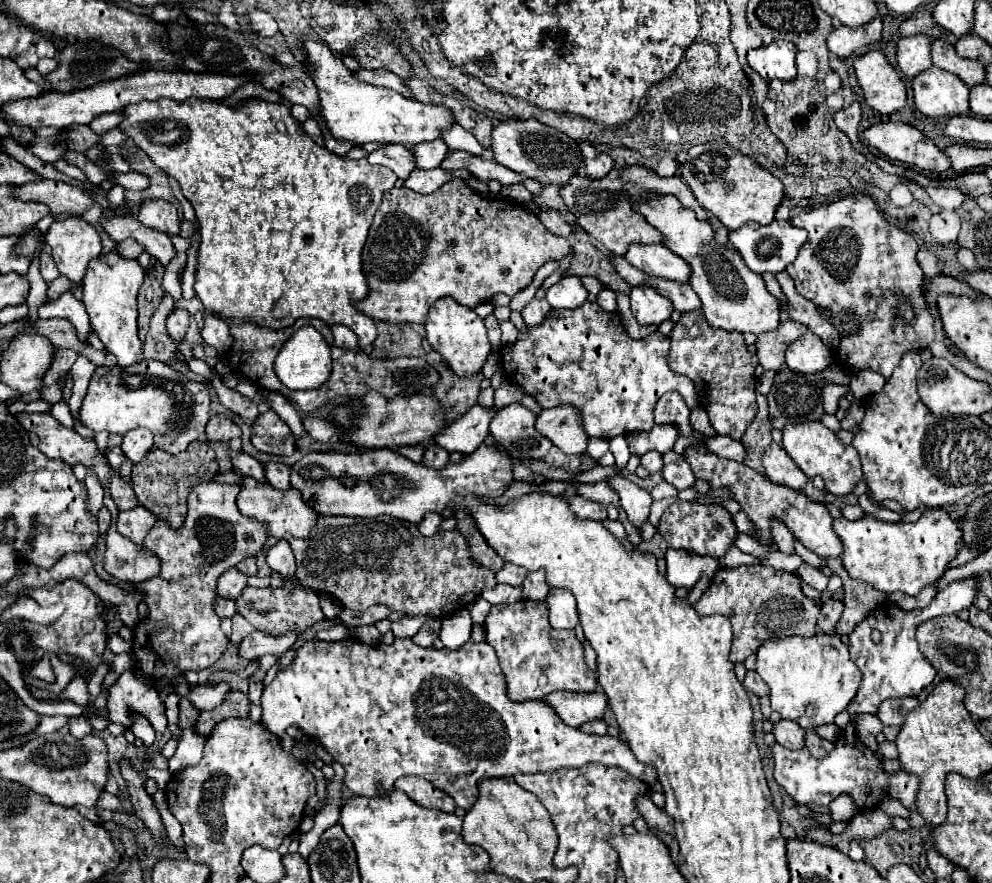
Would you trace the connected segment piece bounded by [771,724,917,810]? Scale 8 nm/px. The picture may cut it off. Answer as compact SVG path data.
M853 724L847 726L845 730L841 730L839 738L835 740L835 750L827 758L811 759L807 748L793 752L793 750L783 748L777 742L771 746L771 750L773 750L773 760L775 760L775 770L773 770L775 780L799 804L829 806L829 802L833 798L847 792L853 796L857 808L861 808L861 810L867 806L875 806L885 794L899 798L903 802L903 806L913 808L913 800L917 794L917 778L905 776L903 770L893 776L887 776L881 768L883 762L879 760L879 756L859 742Z

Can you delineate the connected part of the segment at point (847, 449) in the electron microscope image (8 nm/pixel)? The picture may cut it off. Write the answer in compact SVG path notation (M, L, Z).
M801 422L801 424L785 426L781 446L809 478L821 476L825 480L825 488L831 494L837 494L837 496L851 494L853 486L863 476L857 450L853 450L851 446L843 446L835 436L835 432L825 428L821 422Z

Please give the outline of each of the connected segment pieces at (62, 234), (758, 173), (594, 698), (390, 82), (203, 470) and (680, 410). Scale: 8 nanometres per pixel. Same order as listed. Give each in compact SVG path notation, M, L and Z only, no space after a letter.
M83 218L55 220L47 232L47 244L53 248L53 260L63 276L77 282L85 276L87 264L101 254L97 230Z
M707 142L689 148L681 176L693 190L697 202L729 230L737 230L747 222L773 222L775 210L783 200L783 184L779 178L723 142Z
M551 692L543 698L543 702L547 702L555 714L573 728L579 728L591 720L599 720L607 708L607 696L599 692Z
M359 68L353 72L357 76L357 80L361 82L367 82L367 84L375 84L375 86L387 86L387 88L393 88L409 98L413 98L413 94L405 88L403 80L399 76L395 76L393 72L389 70L367 70L367 68Z
M195 440L189 444L189 448L177 456L171 456L163 450L153 448L151 452L145 454L145 460L139 464L133 464L133 474L131 474L131 486L147 510L151 510L155 516L165 516L173 528L179 528L185 520L187 512L187 494L189 488L201 482L209 482L217 474L219 466L215 462L215 452L201 440Z
M667 392L659 398L659 402L655 406L655 422L659 422L659 424L677 424L681 436L691 434L689 408L683 402L679 392Z

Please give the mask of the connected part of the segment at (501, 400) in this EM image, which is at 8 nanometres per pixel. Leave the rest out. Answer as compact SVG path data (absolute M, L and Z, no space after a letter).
M503 382L497 390L495 390L495 408L501 410L505 406L509 406L511 402L517 402L517 404L523 404L525 408L529 408L531 412L541 412L543 408L517 384L513 382Z

